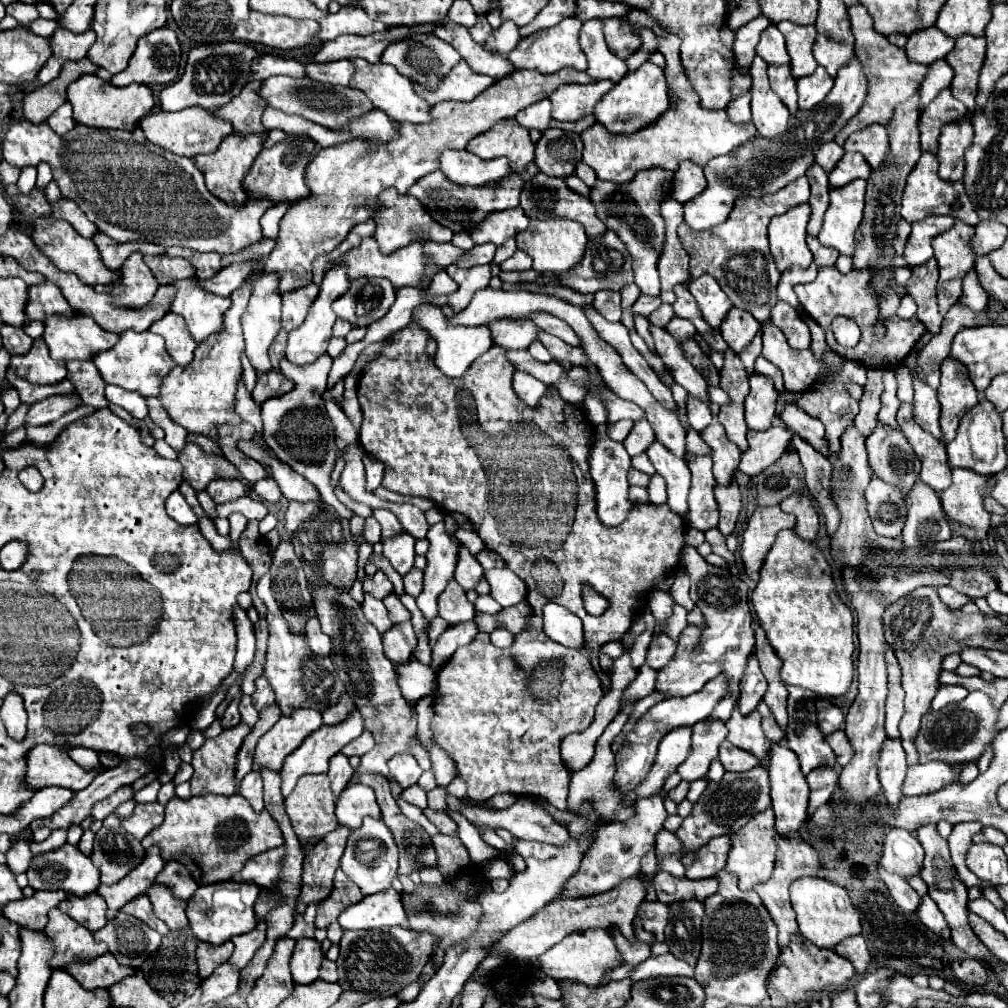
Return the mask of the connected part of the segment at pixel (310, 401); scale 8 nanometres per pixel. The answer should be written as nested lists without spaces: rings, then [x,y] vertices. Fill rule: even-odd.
[[[323,354],[323,356],[319,356],[317,362],[313,362],[309,366],[295,366],[289,360],[281,360],[279,370],[295,382],[295,388],[283,396],[269,398],[261,406],[261,416],[263,416],[263,424],[265,424],[263,440],[281,462],[291,466],[295,472],[299,472],[311,484],[317,486],[323,502],[331,504],[341,518],[351,520],[355,514],[345,504],[341,504],[337,500],[337,496],[329,484],[329,476],[331,476],[331,470],[335,466],[337,446],[333,440],[333,424],[325,412],[325,402],[321,396],[327,388],[327,374],[331,370],[331,356]]]

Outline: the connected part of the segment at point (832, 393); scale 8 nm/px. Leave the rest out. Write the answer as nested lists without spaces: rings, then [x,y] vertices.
[[[843,360],[843,366],[839,370],[837,368],[831,370],[831,374],[827,376],[827,382],[813,388],[811,392],[805,392],[803,396],[797,396],[797,400],[795,400],[801,408],[805,408],[807,414],[811,414],[813,418],[823,422],[823,426],[827,430],[827,442],[833,448],[833,456],[837,456],[837,452],[841,450],[841,436],[849,426],[853,426],[853,420],[859,412],[859,404],[845,392],[845,382],[849,382],[849,380],[857,382],[857,384],[865,384],[865,380],[867,380],[865,368],[859,364],[853,364],[849,360]]]

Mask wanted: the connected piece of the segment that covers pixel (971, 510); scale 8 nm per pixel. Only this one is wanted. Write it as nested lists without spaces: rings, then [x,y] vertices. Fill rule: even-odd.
[[[957,468],[953,470],[953,484],[941,492],[941,500],[947,518],[961,526],[959,534],[967,536],[967,540],[979,542],[981,548],[989,552],[987,530],[991,514],[987,514],[987,510],[983,508],[985,486],[987,486],[985,476]]]

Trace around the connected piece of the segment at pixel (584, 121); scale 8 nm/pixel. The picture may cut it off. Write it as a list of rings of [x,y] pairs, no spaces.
[[[587,116],[587,118],[581,118],[579,122],[557,122],[557,120],[551,120],[551,128],[563,128],[563,130],[575,130],[575,132],[583,132],[589,124],[597,122],[595,116]]]

